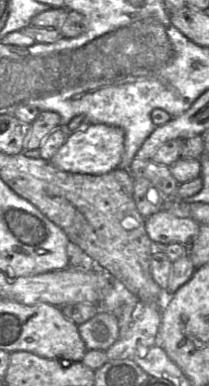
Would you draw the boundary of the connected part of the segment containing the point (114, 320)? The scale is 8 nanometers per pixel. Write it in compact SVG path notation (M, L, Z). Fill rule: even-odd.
M105 311L78 325L79 334L87 350L107 351L119 338L118 318Z

